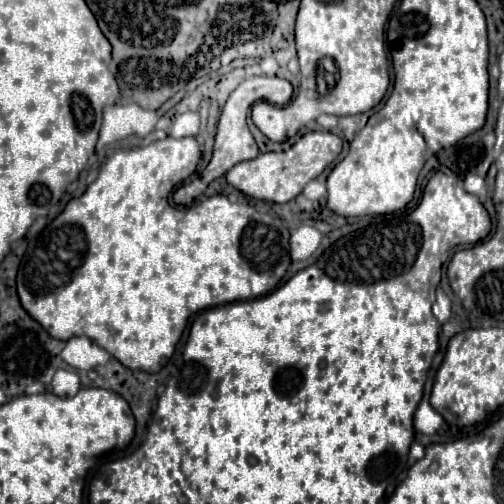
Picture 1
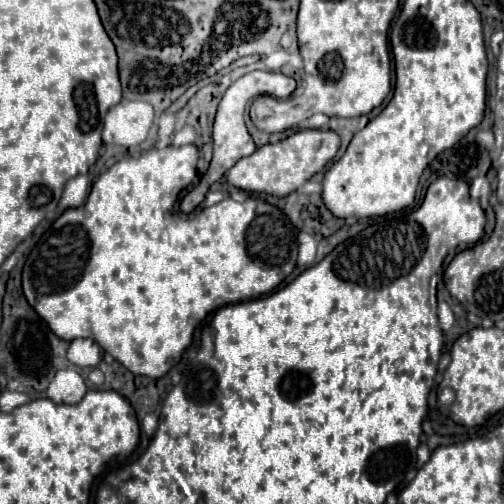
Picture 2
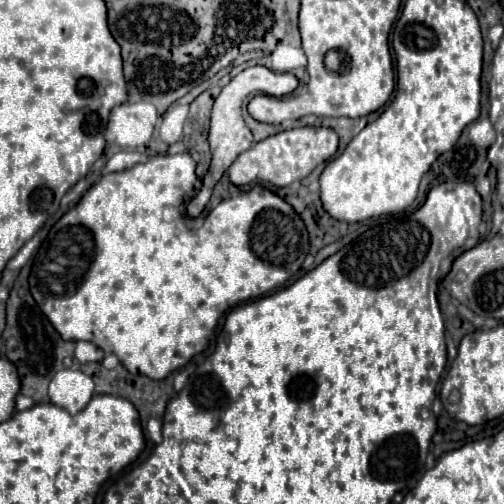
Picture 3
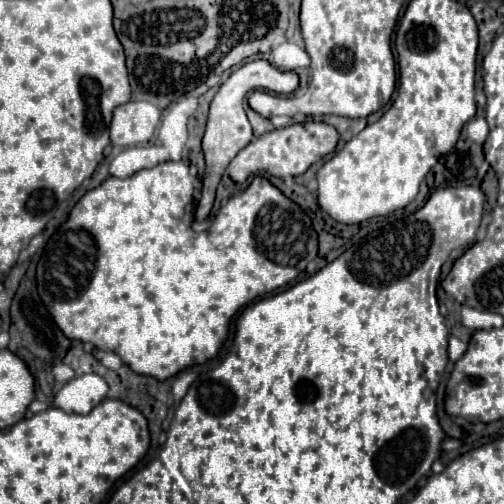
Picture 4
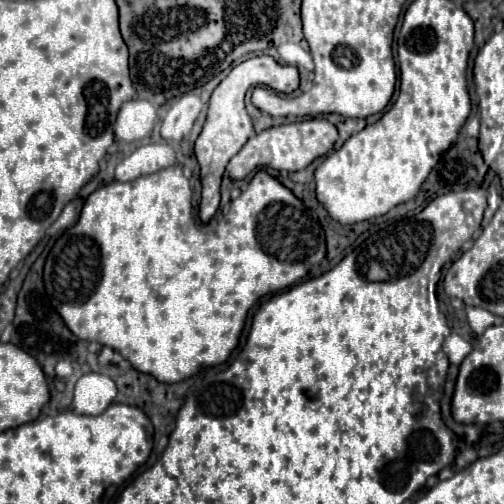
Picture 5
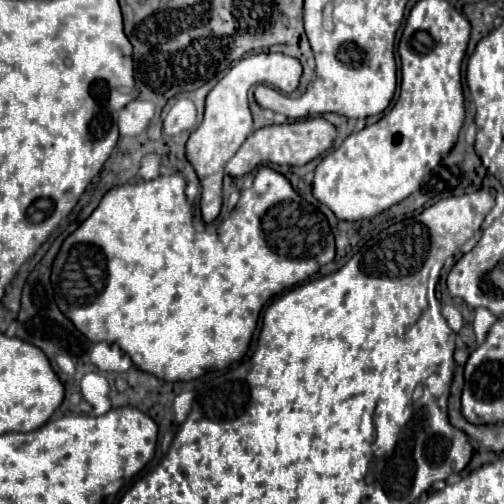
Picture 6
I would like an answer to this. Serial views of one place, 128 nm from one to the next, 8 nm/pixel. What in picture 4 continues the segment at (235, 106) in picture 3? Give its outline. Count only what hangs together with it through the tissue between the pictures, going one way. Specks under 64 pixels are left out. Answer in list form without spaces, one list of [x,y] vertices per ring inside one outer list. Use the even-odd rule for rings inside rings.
[[[252,60],[242,64],[236,72],[230,74],[230,78],[220,86],[220,90],[216,92],[212,104],[210,104],[210,114],[208,114],[208,126],[202,138],[202,152],[204,152],[204,160],[206,160],[206,172],[204,172],[204,188],[202,188],[202,198],[196,206],[196,220],[202,222],[208,218],[212,204],[214,204],[214,196],[216,196],[216,188],[222,180],[222,174],[226,170],[226,166],[230,164],[230,160],[254,138],[252,136],[252,126],[248,124],[246,112],[242,108],[244,96],[250,90],[270,90],[276,94],[290,94],[298,88],[298,74],[296,72],[282,72],[278,68],[274,68],[268,60]]]

